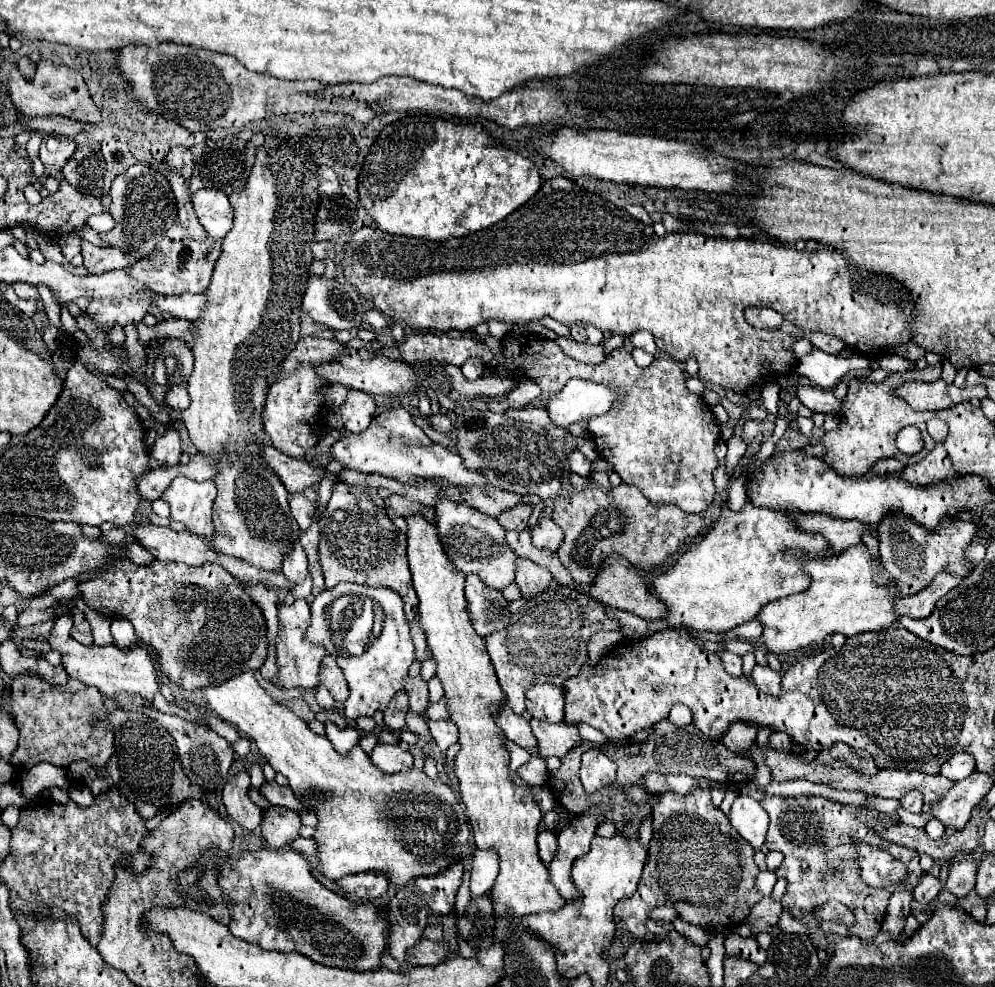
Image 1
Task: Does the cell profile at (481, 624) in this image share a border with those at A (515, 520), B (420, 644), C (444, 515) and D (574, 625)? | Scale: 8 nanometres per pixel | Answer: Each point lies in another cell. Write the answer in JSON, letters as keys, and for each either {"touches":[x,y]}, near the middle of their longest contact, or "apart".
{"A":"apart","B":"apart","C":{"touches":[483,581]},"D":{"touches":[500,629]}}

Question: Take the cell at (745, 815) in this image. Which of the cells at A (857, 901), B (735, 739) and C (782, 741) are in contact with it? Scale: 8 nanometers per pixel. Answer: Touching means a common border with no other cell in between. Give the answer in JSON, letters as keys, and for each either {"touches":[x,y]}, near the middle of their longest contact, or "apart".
{"A":{"touches":[768,820]},"B":"apart","C":"apart"}

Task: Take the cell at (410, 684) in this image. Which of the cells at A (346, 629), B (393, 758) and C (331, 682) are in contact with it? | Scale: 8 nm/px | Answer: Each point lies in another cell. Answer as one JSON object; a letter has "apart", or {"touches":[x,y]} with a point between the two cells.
{"A":{"touches":[402,682]},"B":"apart","C":"apart"}

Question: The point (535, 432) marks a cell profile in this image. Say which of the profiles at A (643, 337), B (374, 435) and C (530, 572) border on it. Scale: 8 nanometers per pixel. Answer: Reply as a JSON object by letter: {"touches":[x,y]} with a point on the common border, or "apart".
{"A":"apart","B":{"touches":[470,468]},"C":"apart"}

